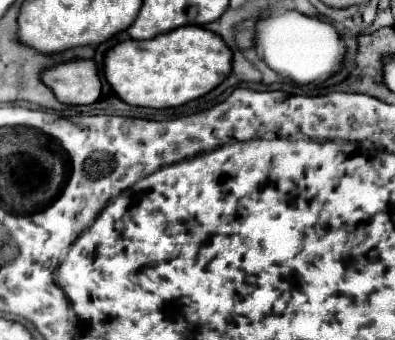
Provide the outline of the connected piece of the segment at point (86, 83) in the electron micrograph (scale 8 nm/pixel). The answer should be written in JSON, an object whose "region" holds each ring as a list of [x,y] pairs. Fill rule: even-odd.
{"region":[[[71,59],[41,71],[41,81],[61,103],[89,105],[101,95],[101,81],[91,59]]]}

